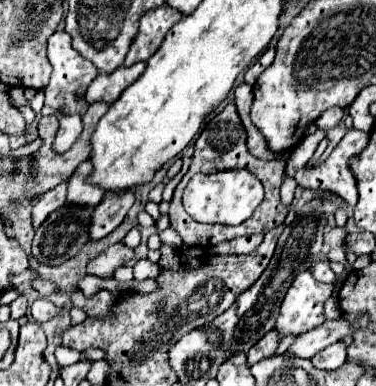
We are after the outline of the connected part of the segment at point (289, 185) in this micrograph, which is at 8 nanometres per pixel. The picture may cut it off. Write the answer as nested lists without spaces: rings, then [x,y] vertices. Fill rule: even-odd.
[[[287,177],[281,185],[281,203],[285,207],[291,207],[291,201],[293,201],[293,193],[295,193],[295,187],[297,187],[297,181],[293,177]]]

